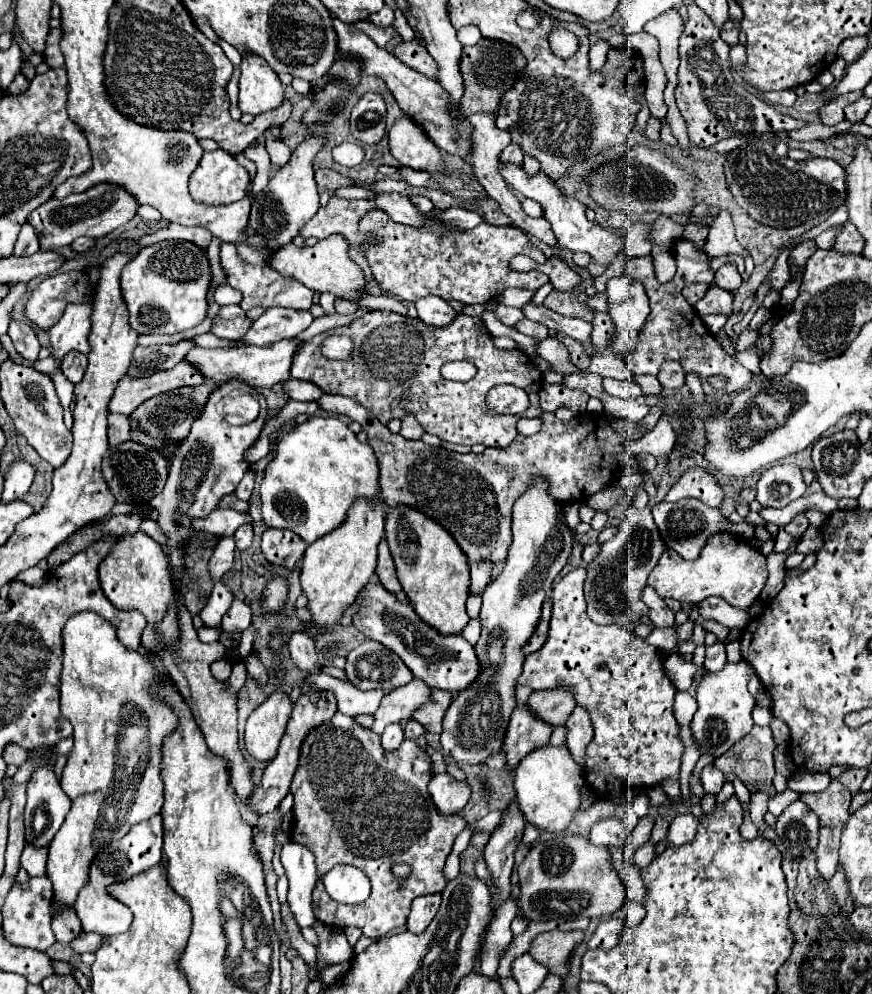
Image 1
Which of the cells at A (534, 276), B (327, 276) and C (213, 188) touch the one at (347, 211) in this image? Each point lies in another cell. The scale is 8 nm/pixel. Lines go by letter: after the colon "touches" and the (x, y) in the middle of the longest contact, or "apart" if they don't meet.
A: touches (366, 232)
B: touches (337, 234)
C: apart

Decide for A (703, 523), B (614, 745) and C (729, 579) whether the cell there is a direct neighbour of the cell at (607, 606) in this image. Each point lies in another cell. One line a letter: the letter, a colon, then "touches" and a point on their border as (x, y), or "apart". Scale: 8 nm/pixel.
A: touches (658, 530)
B: touches (585, 607)
C: touches (655, 565)

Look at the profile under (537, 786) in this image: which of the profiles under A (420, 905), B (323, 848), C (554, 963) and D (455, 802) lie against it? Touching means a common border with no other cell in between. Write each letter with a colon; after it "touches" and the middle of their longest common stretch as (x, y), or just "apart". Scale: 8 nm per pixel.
A: apart
B: apart
C: apart
D: apart

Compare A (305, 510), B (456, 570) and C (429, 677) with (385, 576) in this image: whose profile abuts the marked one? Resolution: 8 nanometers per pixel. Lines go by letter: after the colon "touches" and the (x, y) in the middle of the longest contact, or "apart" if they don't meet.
A: apart
B: touches (394, 563)
C: touches (383, 587)

